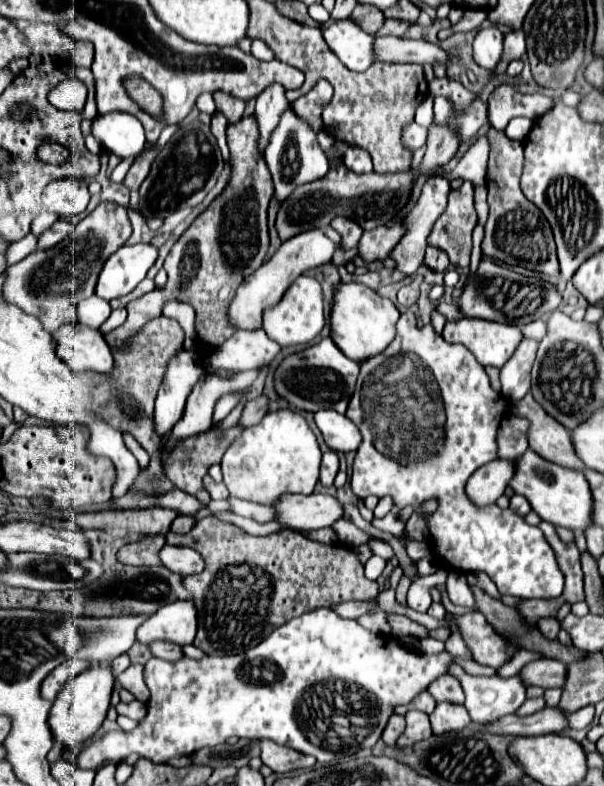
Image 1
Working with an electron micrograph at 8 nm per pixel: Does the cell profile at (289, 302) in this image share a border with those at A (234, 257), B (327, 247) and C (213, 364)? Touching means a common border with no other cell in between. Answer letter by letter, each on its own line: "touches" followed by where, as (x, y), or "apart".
A: apart
B: touches (282, 296)
C: touches (271, 338)

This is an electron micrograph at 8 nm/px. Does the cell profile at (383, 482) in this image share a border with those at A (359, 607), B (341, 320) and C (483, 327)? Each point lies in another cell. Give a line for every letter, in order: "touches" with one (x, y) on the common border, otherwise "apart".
A: apart
B: touches (387, 346)
C: touches (466, 348)

